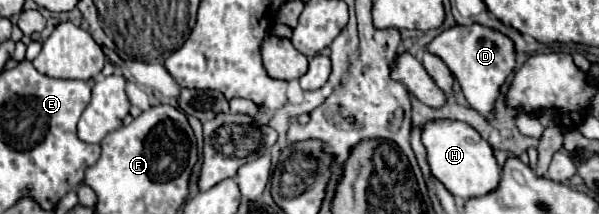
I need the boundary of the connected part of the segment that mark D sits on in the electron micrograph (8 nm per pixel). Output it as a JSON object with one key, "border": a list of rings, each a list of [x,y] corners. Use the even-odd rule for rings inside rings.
{"border":[[[473,23],[471,27],[455,25],[455,27],[443,31],[441,35],[437,35],[427,45],[427,51],[431,51],[433,55],[437,55],[445,61],[445,65],[451,69],[453,77],[459,81],[469,105],[477,113],[481,113],[485,119],[495,119],[493,109],[495,109],[495,101],[501,93],[501,85],[515,69],[513,41],[507,35],[503,35],[491,27],[479,25],[479,23]]]}

